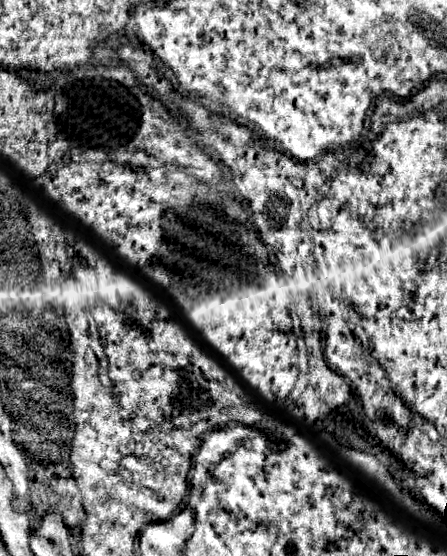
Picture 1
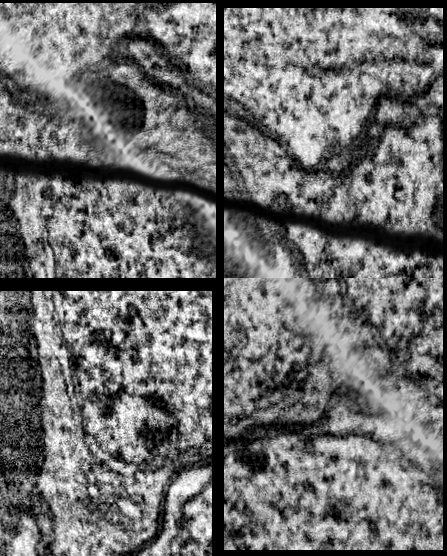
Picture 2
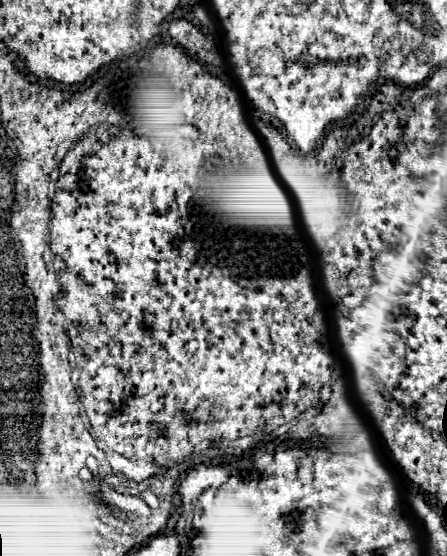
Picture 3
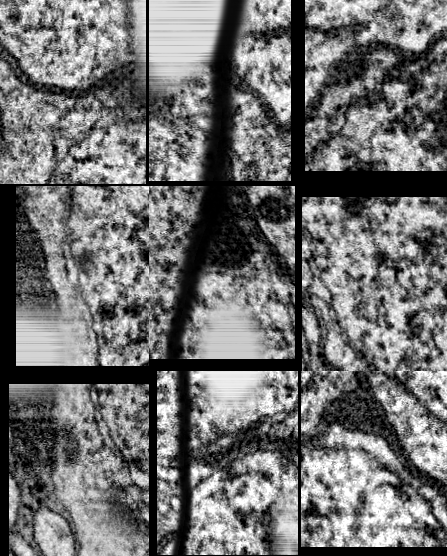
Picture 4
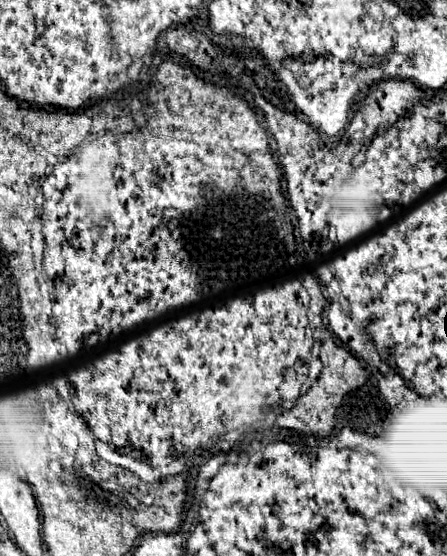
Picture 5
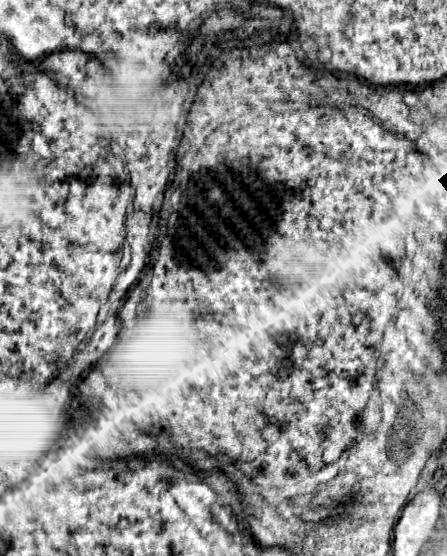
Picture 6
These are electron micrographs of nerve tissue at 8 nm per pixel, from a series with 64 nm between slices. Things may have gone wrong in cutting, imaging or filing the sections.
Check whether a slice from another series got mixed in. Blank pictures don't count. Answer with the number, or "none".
none

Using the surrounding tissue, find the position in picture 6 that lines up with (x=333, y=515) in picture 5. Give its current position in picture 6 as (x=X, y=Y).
(x=100, y=534)

